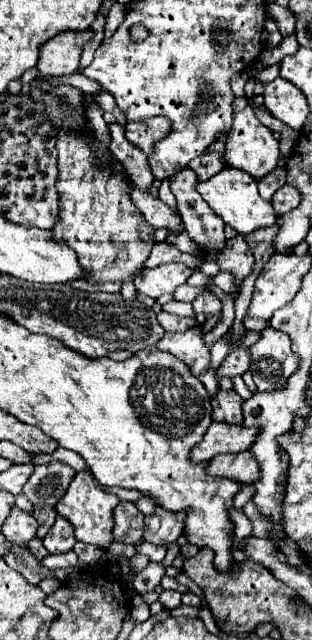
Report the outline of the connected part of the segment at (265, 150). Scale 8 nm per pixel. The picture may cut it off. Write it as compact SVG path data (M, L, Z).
M235 99L233 103L233 129L227 135L225 141L225 163L247 171L251 177L261 179L267 175L271 169L277 167L277 157L279 157L279 143L275 141L273 133L269 127L265 127L253 113L253 107L247 103L247 99Z

